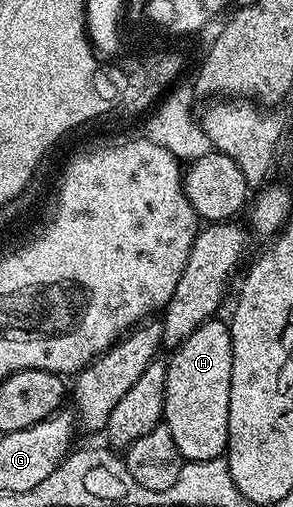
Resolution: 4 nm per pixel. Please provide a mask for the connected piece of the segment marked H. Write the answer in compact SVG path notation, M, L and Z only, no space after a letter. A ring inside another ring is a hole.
M221 317L208 319L203 325L199 325L195 329L195 333L191 333L191 337L184 339L180 345L172 348L170 359L167 359L167 385L165 386L165 414L163 416L163 425L167 429L171 429L171 438L175 441L182 459L194 463L195 461L211 461L212 459L220 459L226 454L229 445L229 402L231 401L231 365L233 364L233 342L231 341L231 333L229 332L229 323L221 320Z

